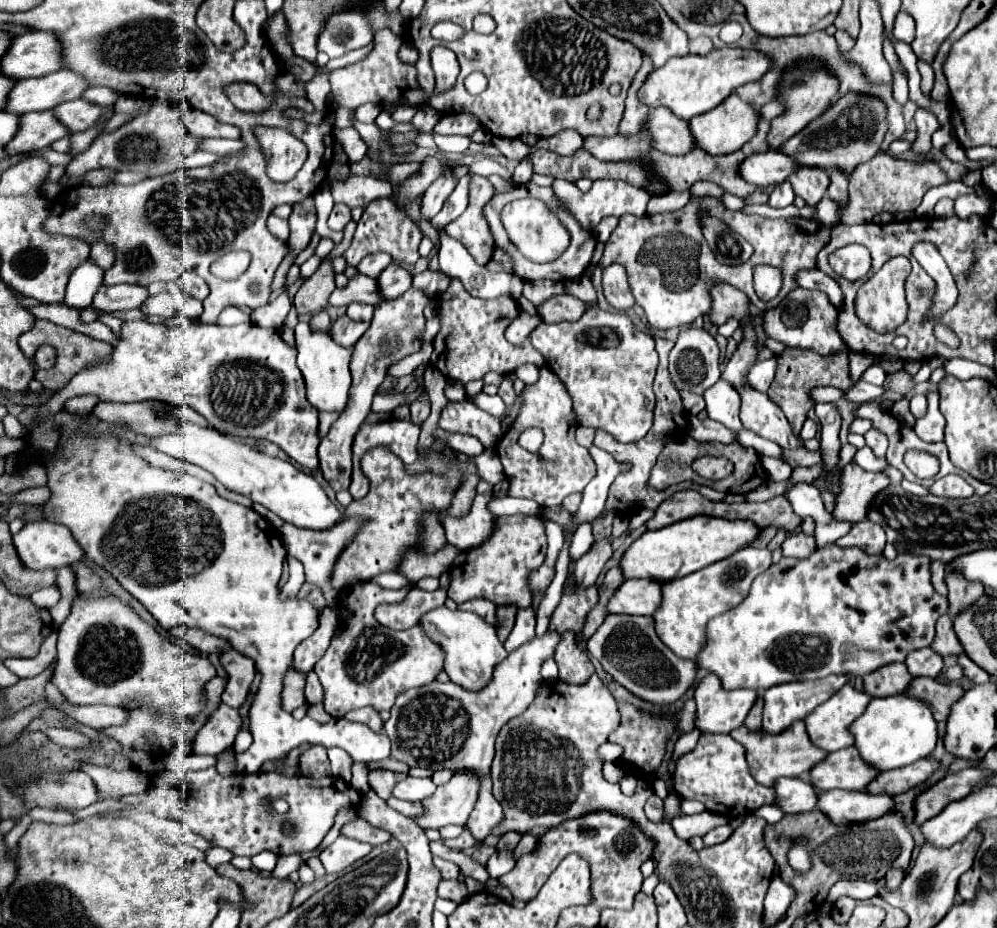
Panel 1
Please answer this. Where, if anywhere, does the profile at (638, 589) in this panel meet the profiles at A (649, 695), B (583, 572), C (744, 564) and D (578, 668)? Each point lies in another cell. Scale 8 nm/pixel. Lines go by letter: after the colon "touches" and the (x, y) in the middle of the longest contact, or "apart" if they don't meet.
A: touches (631, 614)
B: apart
C: touches (661, 599)
D: apart

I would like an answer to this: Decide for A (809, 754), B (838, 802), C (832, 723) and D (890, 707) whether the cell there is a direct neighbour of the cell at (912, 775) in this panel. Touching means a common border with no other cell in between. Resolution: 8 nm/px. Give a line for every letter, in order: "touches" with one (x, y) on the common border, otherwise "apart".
A: apart
B: touches (879, 794)
C: apart
D: touches (906, 765)

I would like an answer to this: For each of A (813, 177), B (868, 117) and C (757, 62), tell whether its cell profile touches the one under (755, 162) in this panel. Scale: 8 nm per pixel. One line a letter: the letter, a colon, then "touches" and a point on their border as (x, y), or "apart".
A: touches (793, 172)
B: touches (791, 156)
C: apart

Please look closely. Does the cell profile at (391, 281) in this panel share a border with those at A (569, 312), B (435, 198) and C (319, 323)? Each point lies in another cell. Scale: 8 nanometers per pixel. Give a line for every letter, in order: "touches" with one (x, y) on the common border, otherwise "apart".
A: apart
B: apart
C: apart

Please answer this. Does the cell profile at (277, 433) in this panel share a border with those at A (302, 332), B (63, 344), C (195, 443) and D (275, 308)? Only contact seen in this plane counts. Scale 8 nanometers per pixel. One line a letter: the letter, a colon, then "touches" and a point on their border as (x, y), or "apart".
A: touches (304, 382)
B: touches (87, 368)
C: touches (224, 433)
D: touches (264, 326)

